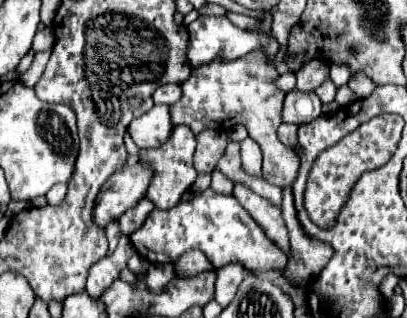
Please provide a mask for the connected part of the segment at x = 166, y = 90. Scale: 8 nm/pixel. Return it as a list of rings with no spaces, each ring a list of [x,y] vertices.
[[[164,84],[164,86],[160,86],[152,94],[152,100],[154,100],[154,104],[166,104],[166,106],[170,106],[170,104],[178,102],[180,96],[182,96],[182,90],[180,90],[178,84]]]

